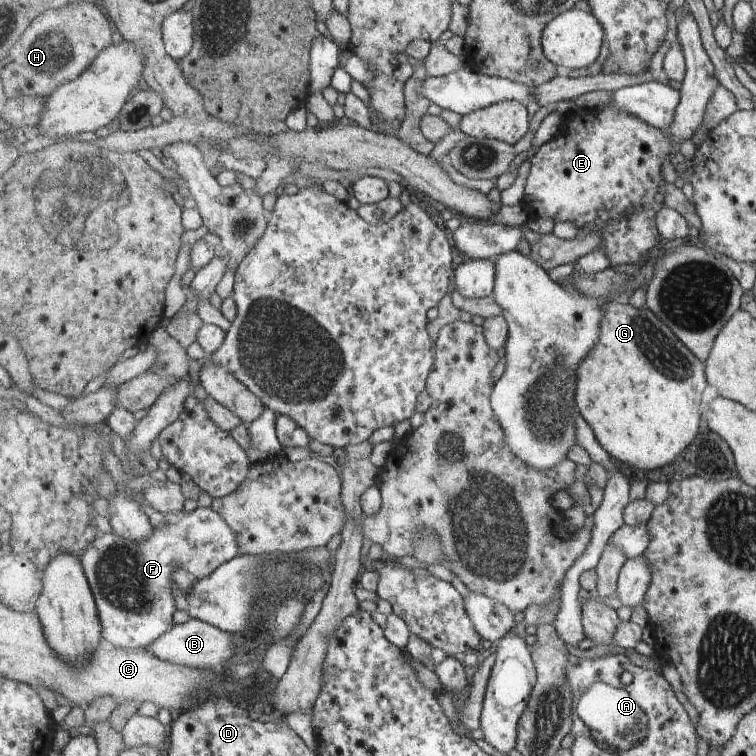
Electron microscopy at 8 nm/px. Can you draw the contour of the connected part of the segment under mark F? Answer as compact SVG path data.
M212 507L165 516L167 522L143 542L125 540L114 531L99 533L83 555L83 570L96 598L103 636L116 647L149 647L176 625L173 616L178 608L173 574L177 568L184 569L190 577L201 579L240 555L237 534Z

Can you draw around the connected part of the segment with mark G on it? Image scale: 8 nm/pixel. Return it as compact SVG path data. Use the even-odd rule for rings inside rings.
M607 299L603 310L601 340L579 364L577 406L601 446L619 465L630 472L663 468L675 462L699 436L705 419L701 396L708 384L705 363L648 307L635 308L625 299Z

